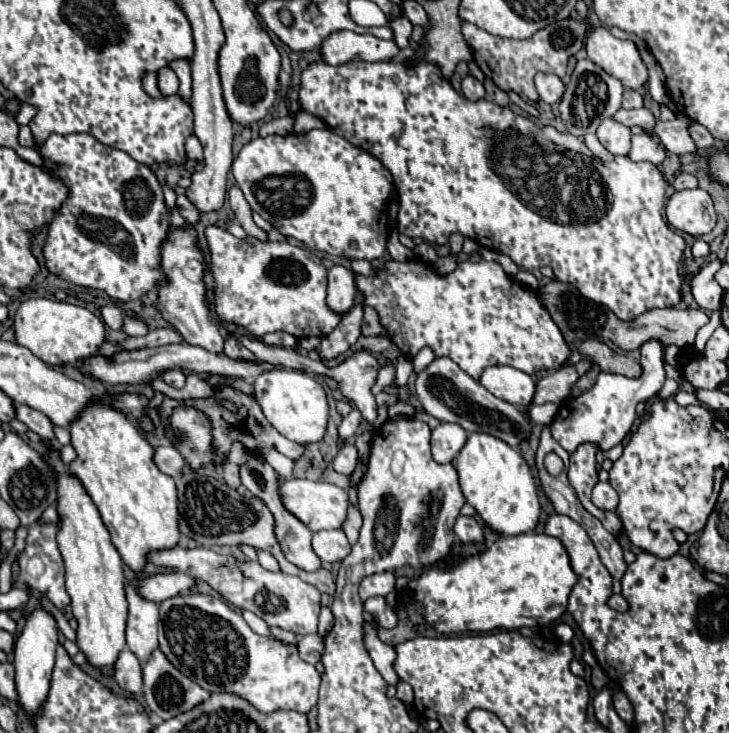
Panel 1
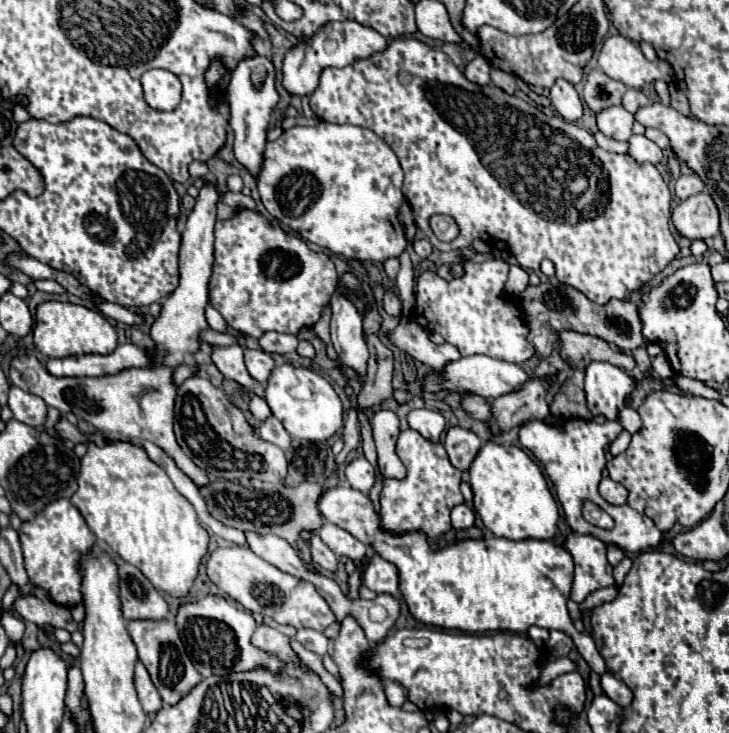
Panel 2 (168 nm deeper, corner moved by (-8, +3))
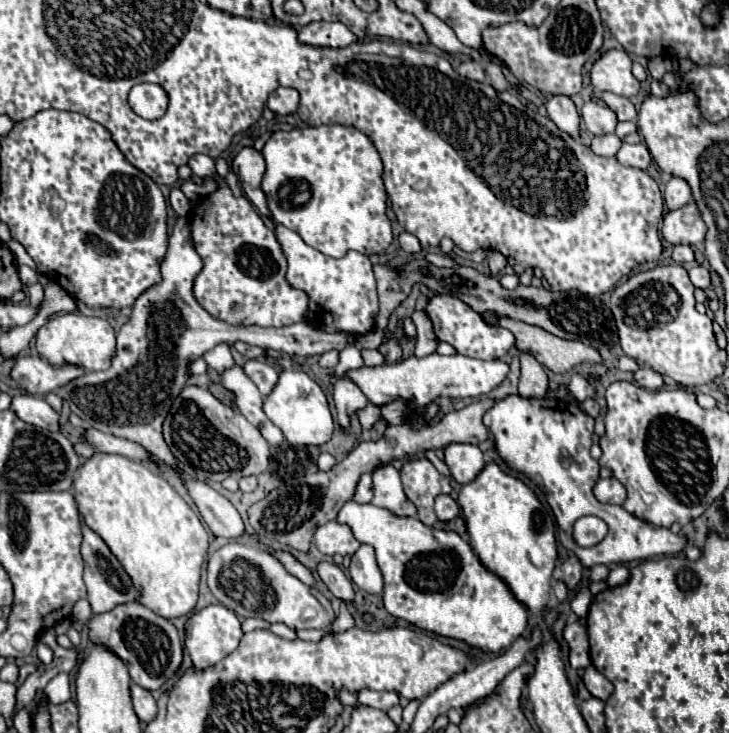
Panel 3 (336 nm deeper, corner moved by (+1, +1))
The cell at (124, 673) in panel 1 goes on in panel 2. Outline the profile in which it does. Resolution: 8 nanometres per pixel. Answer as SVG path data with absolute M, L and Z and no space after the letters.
M140 661L136 663L136 691L138 691L138 699L140 699L146 713L156 713L162 707L162 699L158 695L158 689L154 689L150 675Z

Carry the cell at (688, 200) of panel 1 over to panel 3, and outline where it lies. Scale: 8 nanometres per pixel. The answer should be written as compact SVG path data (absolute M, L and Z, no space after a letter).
M689 201L687 205L683 205L683 207L675 209L675 211L669 211L665 215L661 233L673 245L701 243L705 239L707 225L705 225L705 221L701 217L701 211L699 211L697 203Z

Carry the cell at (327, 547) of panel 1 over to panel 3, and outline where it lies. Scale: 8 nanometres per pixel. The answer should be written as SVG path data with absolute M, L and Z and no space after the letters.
M329 521L329 523L321 525L315 531L313 543L327 557L333 557L335 553L353 555L361 545L361 543L357 543L357 539L353 539L353 533L349 531L349 527L337 523L337 521Z

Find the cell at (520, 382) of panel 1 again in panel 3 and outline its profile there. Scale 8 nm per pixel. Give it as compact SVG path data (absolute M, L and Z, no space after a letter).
M427 355L427 357L409 357L395 365L381 367L361 367L357 371L349 371L349 377L359 385L359 389L367 395L367 399L375 405L387 405L391 401L415 401L419 407L429 405L437 397L449 399L467 399L467 397L483 397L493 391L507 377L509 365L500 359L481 360L465 355Z

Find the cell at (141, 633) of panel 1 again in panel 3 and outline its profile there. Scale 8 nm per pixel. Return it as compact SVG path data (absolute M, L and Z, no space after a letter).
M83 525L81 555L83 555L83 561L85 561L83 581L87 585L87 599L91 603L93 615L101 615L101 613L113 611L117 605L123 605L123 603L135 603L141 597L141 593L135 589L131 577L121 567L117 557L109 551L109 547L103 543L103 539L97 533L89 531L89 527L85 527L85 525Z

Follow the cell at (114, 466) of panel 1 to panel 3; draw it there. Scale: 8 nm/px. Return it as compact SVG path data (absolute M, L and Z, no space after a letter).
M95 453L79 467L73 493L85 525L105 541L141 591L141 605L165 619L193 611L209 537L169 481L139 461Z

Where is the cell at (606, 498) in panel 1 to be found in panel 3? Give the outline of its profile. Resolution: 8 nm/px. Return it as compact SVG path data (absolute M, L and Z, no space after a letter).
M599 479L593 487L593 493L597 497L597 501L601 503L613 503L613 505L621 505L625 501L625 487L617 481L617 479Z

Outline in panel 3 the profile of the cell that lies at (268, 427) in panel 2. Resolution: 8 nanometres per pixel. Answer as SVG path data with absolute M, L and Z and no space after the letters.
M237 363L229 369L225 369L221 373L221 383L231 389L235 393L235 403L239 407L239 413L251 423L255 425L261 435L271 443L271 445L279 445L283 441L281 431L269 421L269 417L263 413L261 405L263 405L263 395L257 391L255 383L245 375L243 367L239 367Z

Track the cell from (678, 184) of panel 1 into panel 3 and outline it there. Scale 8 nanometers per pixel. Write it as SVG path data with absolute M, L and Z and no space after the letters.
M673 177L667 185L665 185L665 203L669 209L677 209L677 207L683 207L685 203L691 201L691 189L687 185L685 179L679 179L679 177Z

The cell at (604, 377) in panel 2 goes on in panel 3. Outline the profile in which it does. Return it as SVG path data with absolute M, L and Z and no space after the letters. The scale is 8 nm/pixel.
M573 373L571 381L569 381L569 389L571 389L571 393L575 393L575 397L577 397L579 401L595 399L595 397L597 397L595 385L593 385L587 377L583 377L581 373Z

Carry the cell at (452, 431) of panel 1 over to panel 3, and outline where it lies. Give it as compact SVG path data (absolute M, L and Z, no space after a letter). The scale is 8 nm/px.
M449 443L445 447L445 463L447 463L453 479L457 483L465 485L477 477L477 473L485 465L485 459L477 445Z

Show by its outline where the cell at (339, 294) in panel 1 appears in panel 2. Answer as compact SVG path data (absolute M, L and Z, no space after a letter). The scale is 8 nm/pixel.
M340 293L332 295L332 345L338 353L338 361L354 369L360 379L366 377L368 347L362 335L362 317L352 301Z

